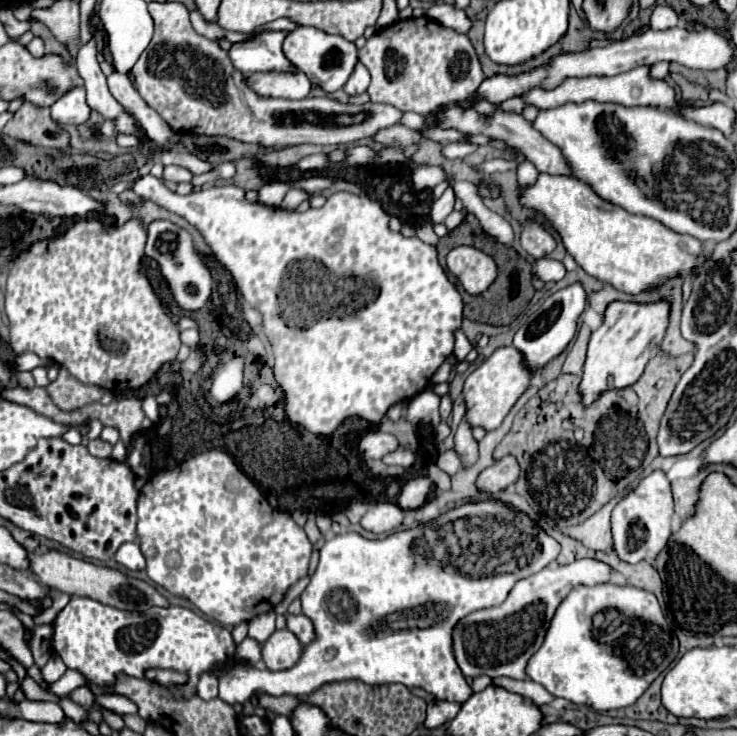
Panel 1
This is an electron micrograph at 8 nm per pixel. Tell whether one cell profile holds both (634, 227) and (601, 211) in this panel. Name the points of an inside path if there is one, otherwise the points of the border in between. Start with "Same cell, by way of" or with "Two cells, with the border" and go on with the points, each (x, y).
Same cell, by way of (616, 225)

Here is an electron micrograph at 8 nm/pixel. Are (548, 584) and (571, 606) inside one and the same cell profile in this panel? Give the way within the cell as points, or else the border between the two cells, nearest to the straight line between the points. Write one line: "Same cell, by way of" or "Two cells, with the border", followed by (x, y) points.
Two cells, with the border (539, 650), (543, 645), (549, 624), (559, 604), (571, 593), (572, 589), (575, 589), (575, 586), (596, 586), (597, 584), (606, 584), (613, 581)

